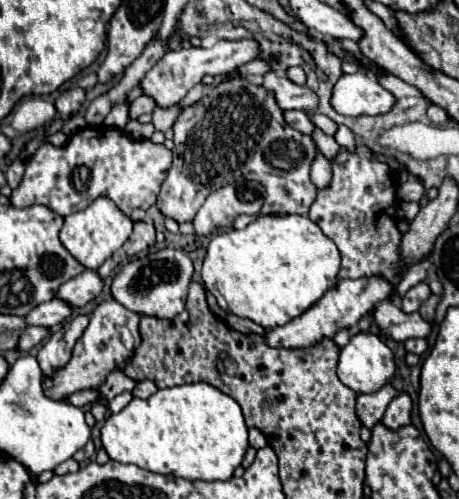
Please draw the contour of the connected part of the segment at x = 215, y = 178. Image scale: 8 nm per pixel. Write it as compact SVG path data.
M236 77L230 81L222 81L214 85L200 101L182 107L180 115L174 121L174 161L168 171L166 181L162 183L162 191L158 195L156 207L164 217L170 217L178 223L192 221L196 211L202 207L204 199L228 185L230 181L236 181L240 175L244 179L254 179L266 187L266 201L262 205L262 213L296 213L296 215L308 215L310 205L316 199L316 185L310 181L310 165L316 159L316 143L310 135L302 135L300 131L294 131L284 121L284 111L278 107L278 101L270 91L266 91L258 83L250 83L244 77Z

